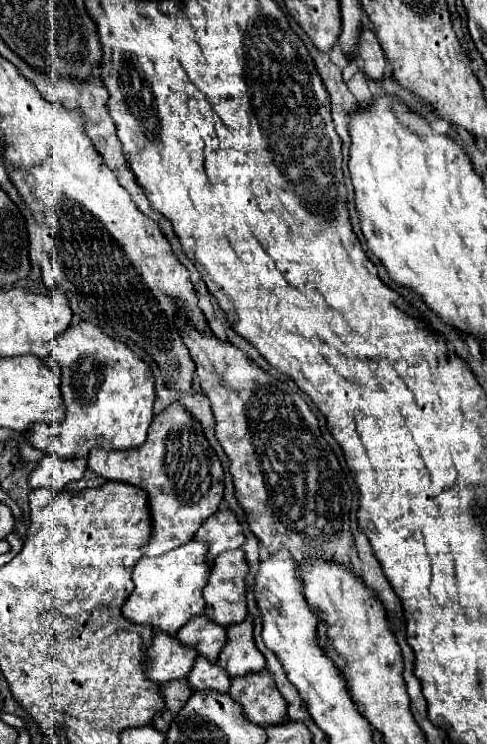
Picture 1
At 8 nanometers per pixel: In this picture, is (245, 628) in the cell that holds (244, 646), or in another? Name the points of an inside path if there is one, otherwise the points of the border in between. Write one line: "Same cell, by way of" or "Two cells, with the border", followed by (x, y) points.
Same cell, by way of (245, 637)

